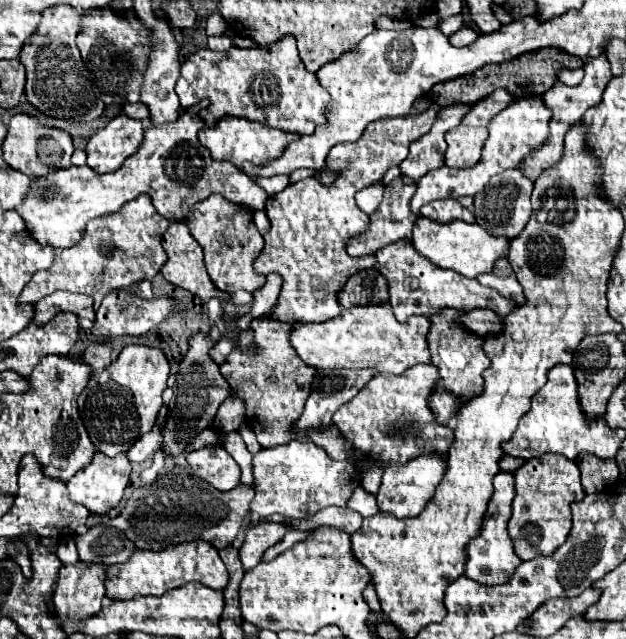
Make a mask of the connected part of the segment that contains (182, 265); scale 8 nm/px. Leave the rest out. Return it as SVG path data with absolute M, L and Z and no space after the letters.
M184 221L170 223L170 227L162 235L162 247L168 255L168 261L162 265L162 275L166 281L192 291L204 301L208 301L210 297L228 299L228 295L220 293L212 285L208 273L204 271L202 247L190 235Z

